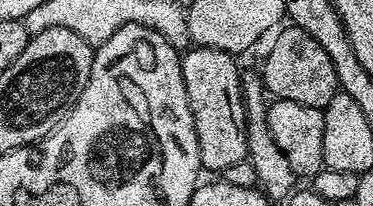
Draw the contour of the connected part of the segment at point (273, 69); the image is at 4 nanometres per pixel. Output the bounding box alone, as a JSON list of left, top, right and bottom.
[260,24,340,110]

